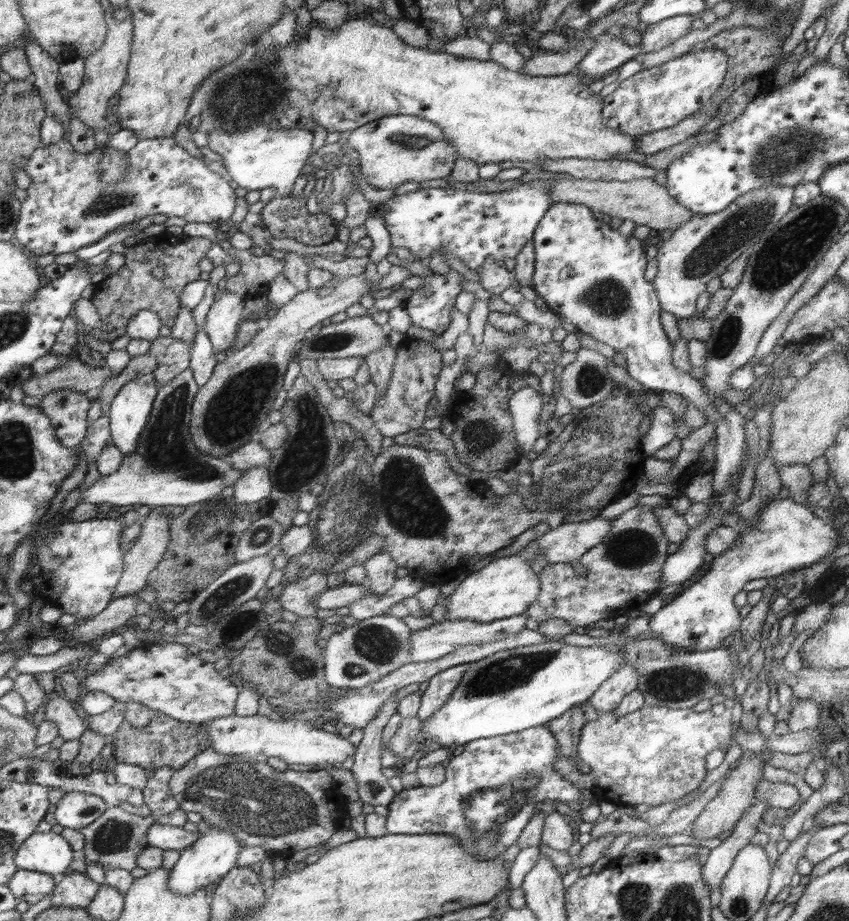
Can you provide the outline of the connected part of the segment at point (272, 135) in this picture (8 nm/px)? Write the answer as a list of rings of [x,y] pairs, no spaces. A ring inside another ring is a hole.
[[[257,122],[251,124],[250,128],[237,130],[232,134],[224,130],[212,130],[208,136],[208,148],[222,156],[221,163],[228,170],[229,180],[234,180],[240,188],[248,191],[276,188],[278,196],[288,197],[296,178],[304,174],[308,158],[316,154],[314,132],[316,129],[271,127]]]

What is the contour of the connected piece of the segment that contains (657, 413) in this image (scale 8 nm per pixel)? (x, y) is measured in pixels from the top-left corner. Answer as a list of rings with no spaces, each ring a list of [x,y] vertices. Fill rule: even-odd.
[[[656,407],[652,412],[649,430],[641,443],[641,450],[646,456],[653,456],[657,450],[664,448],[677,438],[674,424],[679,420],[672,416],[670,409]]]

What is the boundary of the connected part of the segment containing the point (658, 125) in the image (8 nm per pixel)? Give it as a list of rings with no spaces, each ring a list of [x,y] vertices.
[[[708,49],[690,51],[678,58],[673,58],[664,64],[648,69],[642,69],[629,78],[621,81],[620,87],[606,98],[603,98],[603,117],[605,123],[613,129],[633,137],[667,129],[678,124],[698,112],[716,94],[723,84],[728,70],[728,55],[725,50]]]

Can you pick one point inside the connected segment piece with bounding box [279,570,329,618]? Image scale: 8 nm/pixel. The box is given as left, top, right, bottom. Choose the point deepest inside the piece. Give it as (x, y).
(297, 597)

